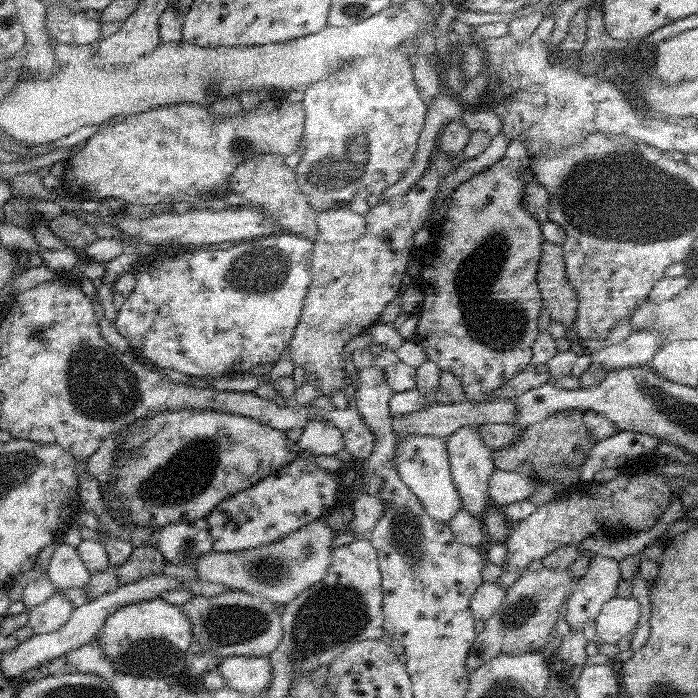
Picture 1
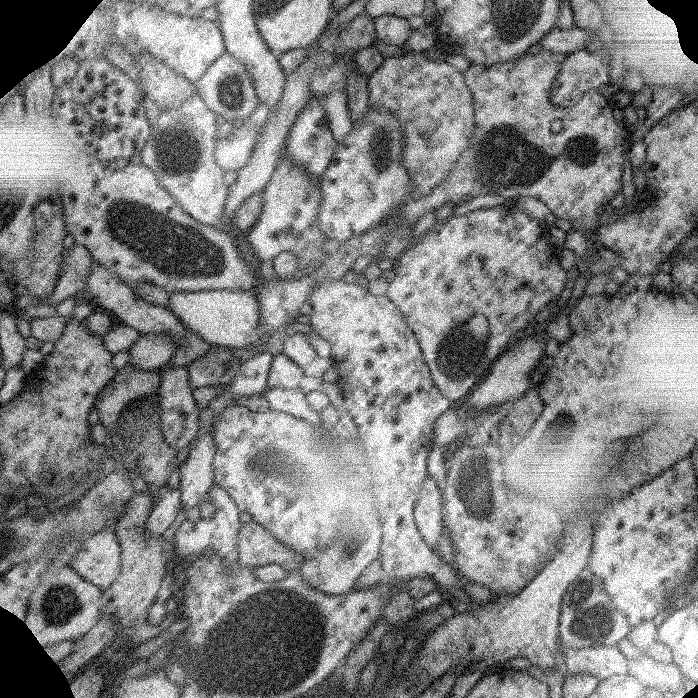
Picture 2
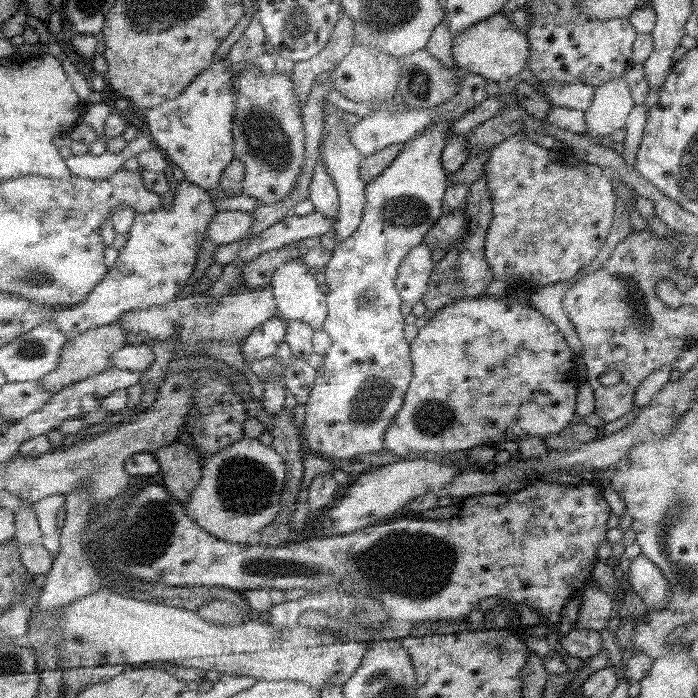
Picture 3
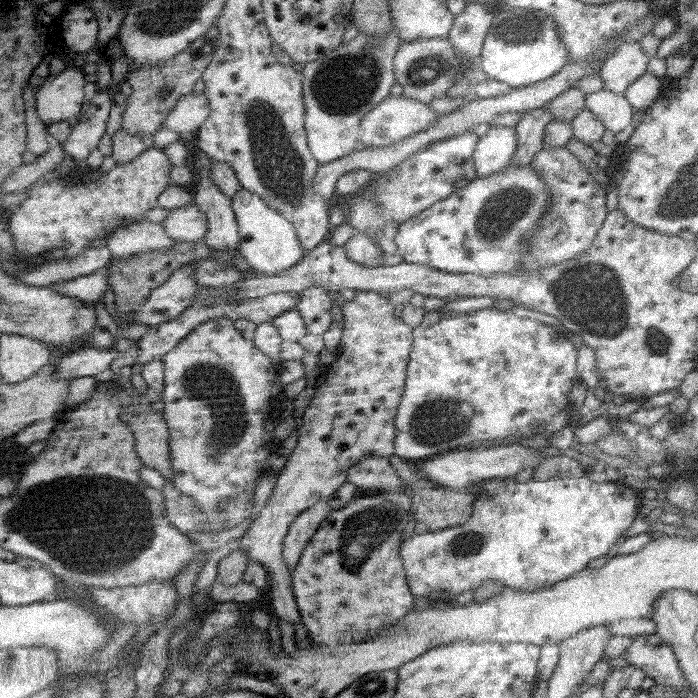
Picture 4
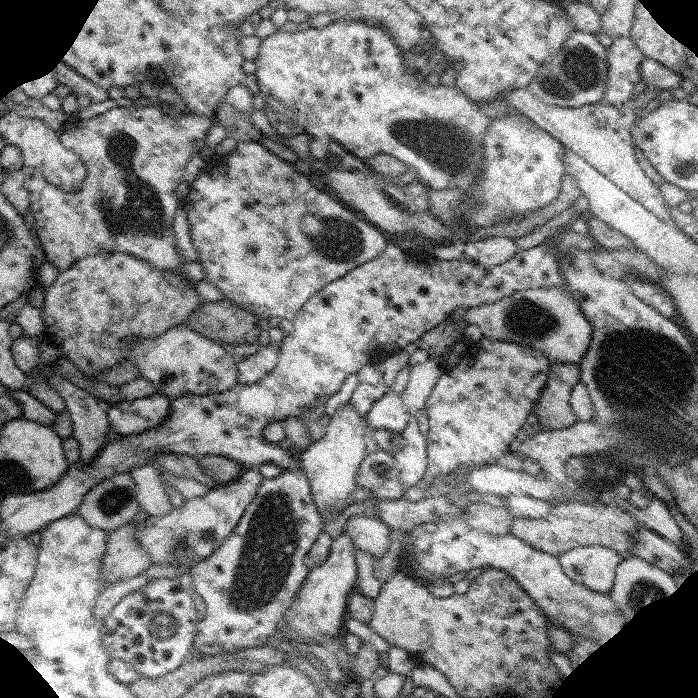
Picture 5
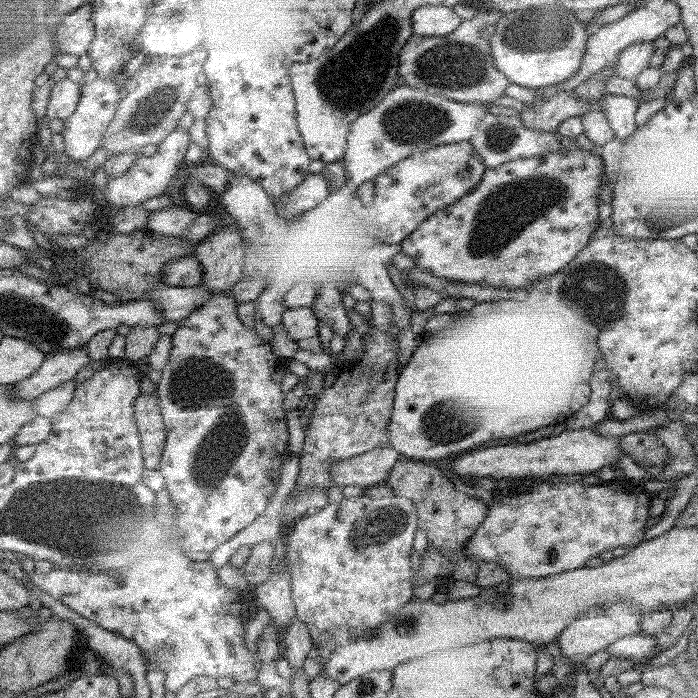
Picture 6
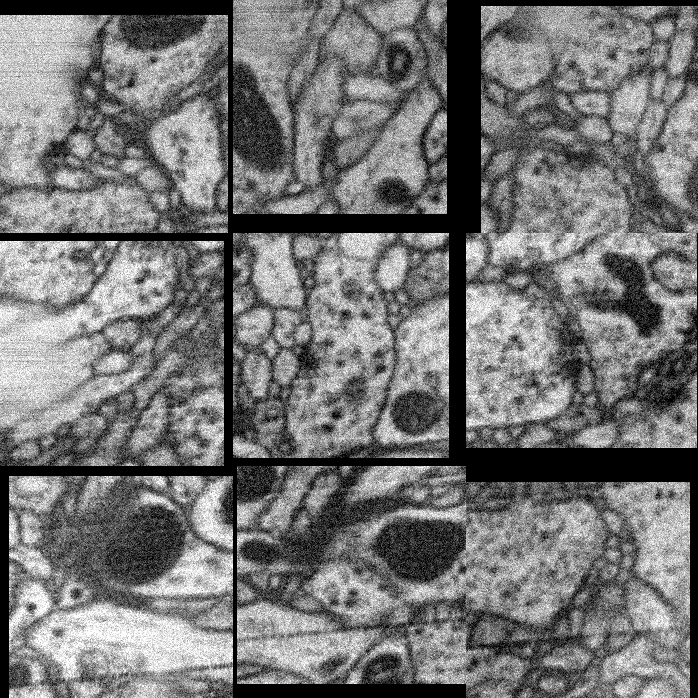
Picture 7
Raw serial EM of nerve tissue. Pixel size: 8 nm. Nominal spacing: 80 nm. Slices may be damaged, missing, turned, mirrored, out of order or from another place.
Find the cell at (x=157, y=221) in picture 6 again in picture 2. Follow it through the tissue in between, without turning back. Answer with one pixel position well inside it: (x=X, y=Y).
(x=152, y=352)

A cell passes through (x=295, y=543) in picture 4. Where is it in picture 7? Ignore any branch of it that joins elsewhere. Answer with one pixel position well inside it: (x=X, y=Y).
(x=324, y=489)

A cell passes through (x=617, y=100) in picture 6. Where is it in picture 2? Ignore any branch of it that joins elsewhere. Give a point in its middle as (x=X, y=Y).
(x=407, y=2)

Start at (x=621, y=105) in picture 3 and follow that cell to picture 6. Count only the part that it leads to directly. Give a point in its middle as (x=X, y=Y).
(x=634, y=59)

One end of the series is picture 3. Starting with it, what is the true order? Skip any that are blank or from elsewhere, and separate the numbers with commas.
3, 7, 5, 2, 4, 1, 6

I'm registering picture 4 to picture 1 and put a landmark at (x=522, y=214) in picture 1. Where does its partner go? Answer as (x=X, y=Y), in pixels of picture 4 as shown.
(x=186, y=496)

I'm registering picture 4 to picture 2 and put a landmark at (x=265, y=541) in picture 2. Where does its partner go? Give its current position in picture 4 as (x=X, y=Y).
(x=163, y=446)

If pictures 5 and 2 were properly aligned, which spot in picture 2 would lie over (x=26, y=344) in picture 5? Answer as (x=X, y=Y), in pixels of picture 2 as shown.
(x=399, y=30)

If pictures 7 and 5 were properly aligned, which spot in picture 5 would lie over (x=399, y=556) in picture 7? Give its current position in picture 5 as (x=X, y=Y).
(x=467, y=156)

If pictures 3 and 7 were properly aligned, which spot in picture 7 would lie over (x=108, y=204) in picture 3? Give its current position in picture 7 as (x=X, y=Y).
(x=103, y=219)

